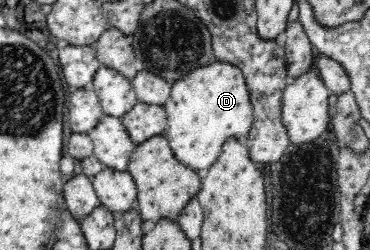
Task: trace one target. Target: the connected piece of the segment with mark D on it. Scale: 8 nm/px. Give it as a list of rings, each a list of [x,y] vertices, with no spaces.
[[[218,59],[173,82],[163,110],[167,117],[165,138],[170,149],[179,163],[199,174],[204,174],[219,159],[227,140],[247,137],[253,125],[253,108],[243,72]]]

